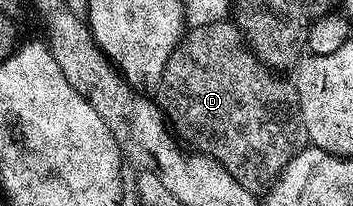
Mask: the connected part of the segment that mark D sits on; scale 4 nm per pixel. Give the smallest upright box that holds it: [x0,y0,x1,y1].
[157,20,309,186]

